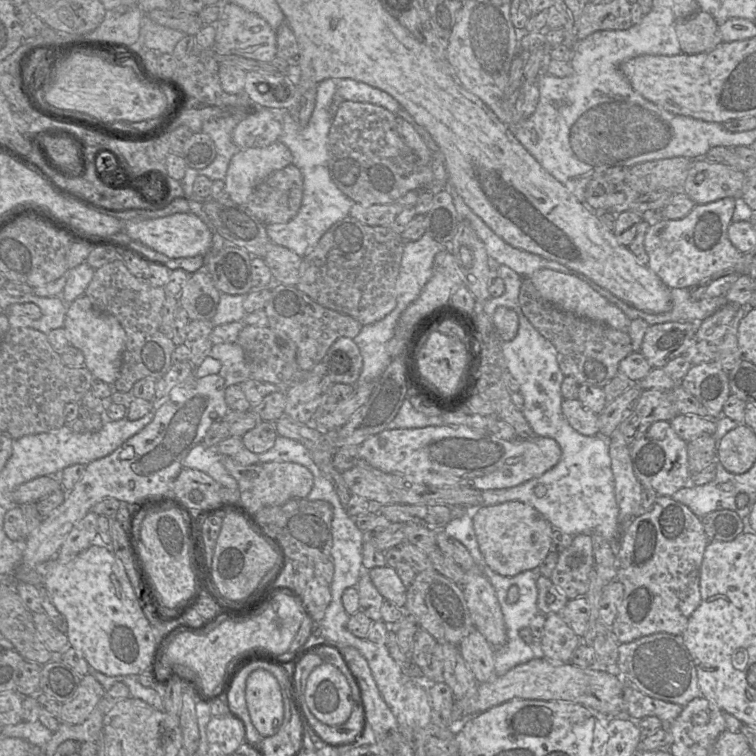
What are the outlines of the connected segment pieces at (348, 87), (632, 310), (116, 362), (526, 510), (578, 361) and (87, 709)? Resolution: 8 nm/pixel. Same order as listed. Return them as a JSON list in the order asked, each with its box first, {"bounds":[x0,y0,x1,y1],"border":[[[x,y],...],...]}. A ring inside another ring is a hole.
[{"bounds":[335,78,401,113],"border":[[[350,78],[335,79],[337,94],[342,100],[381,106],[396,113],[401,105],[388,93]]]},{"bounds":[616,288,727,325],"border":[[[687,288],[670,289],[670,295],[669,309],[661,313],[648,313],[639,310],[619,298],[616,298],[616,306],[620,308],[630,320],[641,318],[645,320],[648,325],[652,325],[668,321],[701,322],[727,303],[724,296],[694,300]]]},{"bounds":[64,295,127,386],"border":[[[82,295],[67,305],[64,329],[70,345],[78,348],[84,355],[84,366],[94,378],[113,386],[117,380],[125,350],[127,336],[120,322],[114,316],[98,311],[90,299]]]},{"bounds":[472,501,554,577],"border":[[[509,501],[480,506],[472,511],[472,521],[484,560],[499,575],[511,577],[527,570],[537,570],[551,550],[554,528],[528,504]]]},{"bounds":[518,277,632,388],"border":[[[529,277],[522,278],[518,301],[531,325],[555,347],[557,362],[564,377],[574,378],[579,385],[603,388],[618,374],[621,360],[632,352],[631,339],[626,331],[559,309],[540,296]]]},{"bounds":[59,673,105,724],"border":[[[90,673],[82,676],[79,687],[71,700],[61,704],[59,719],[67,724],[83,723],[105,694],[101,683]]]}]

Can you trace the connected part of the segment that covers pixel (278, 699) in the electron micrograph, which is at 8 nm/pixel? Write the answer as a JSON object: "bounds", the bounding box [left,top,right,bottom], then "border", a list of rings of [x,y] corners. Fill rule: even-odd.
{"bounds":[245,669,284,737],"border":[[[256,669],[246,680],[245,699],[251,721],[262,737],[274,735],[284,718],[280,679],[265,669]]]}

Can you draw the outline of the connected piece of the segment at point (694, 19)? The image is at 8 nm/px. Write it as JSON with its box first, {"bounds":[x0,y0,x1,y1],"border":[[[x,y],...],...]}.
{"bounds":[675,10,722,54],"border":[[[699,10],[693,16],[677,20],[675,32],[684,54],[700,54],[722,43],[718,24],[707,12]]]}

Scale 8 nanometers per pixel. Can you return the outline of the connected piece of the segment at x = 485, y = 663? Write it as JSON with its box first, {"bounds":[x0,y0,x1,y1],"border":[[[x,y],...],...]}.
{"bounds":[458,629,496,683],"border":[[[473,629],[458,648],[479,683],[496,677],[495,648],[478,629]]]}

